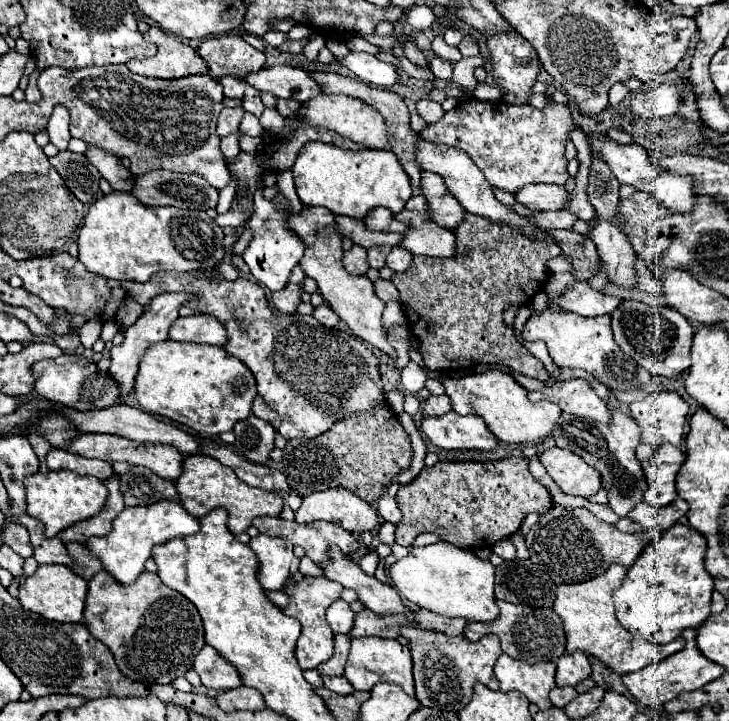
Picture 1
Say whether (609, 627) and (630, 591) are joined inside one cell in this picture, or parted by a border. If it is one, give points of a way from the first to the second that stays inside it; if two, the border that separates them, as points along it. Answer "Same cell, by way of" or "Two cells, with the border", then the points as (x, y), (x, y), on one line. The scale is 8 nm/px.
Two cells, with the border (628, 569), (627, 577), (623, 580), (622, 586), (615, 590), (612, 595), (617, 620), (634, 637), (653, 644), (663, 644)

